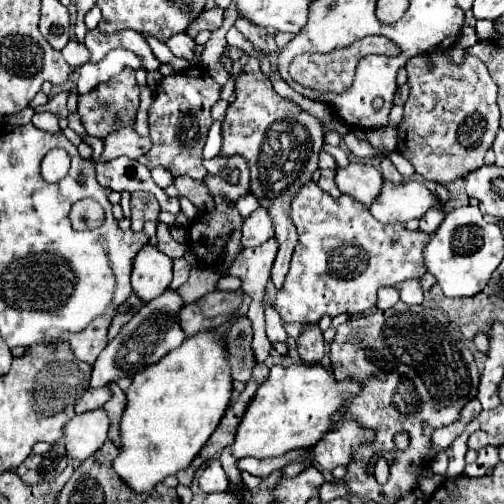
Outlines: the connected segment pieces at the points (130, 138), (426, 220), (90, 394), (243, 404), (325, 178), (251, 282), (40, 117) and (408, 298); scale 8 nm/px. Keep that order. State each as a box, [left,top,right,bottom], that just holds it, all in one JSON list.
[[101,130,151,162],[419,210,443,234],[75,386,111,414],[177,362,269,486],[317,170,341,196],[227,238,277,362],[31,112,59,132],[395,280,423,304]]

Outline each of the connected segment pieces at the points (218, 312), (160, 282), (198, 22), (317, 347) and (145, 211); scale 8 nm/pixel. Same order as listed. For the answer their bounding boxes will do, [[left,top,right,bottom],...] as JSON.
[[179,290,241,336],[133,244,173,302],[185,8,223,38],[297,326,325,364],[131,192,159,232]]

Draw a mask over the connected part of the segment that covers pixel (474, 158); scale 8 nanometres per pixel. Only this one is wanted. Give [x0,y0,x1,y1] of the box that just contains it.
[397,50,499,184]

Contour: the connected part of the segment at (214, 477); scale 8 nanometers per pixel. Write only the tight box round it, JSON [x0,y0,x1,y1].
[199,460,229,494]

